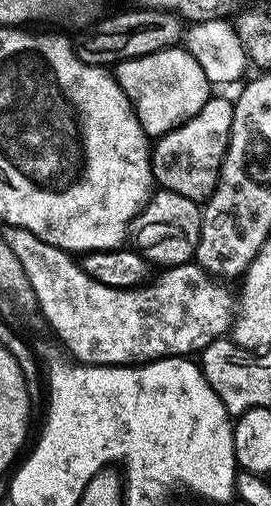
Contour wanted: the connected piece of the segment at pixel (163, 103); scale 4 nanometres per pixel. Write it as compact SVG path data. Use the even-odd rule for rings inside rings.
M168 48L149 56L116 61L113 77L130 100L141 128L152 139L168 134L173 128L197 116L197 112L201 112L201 108L205 108L213 96L212 82L186 48Z

